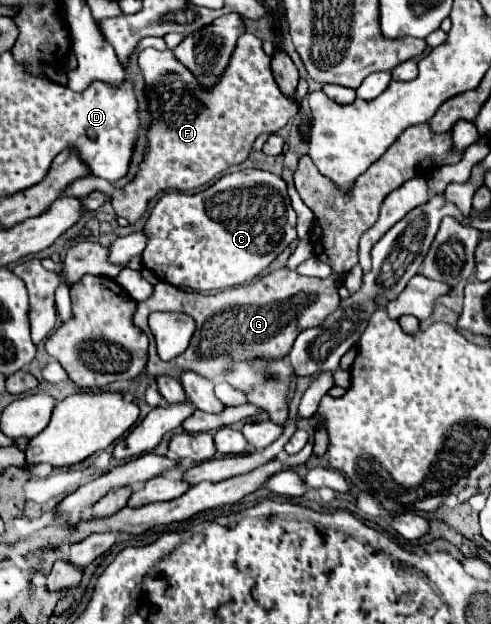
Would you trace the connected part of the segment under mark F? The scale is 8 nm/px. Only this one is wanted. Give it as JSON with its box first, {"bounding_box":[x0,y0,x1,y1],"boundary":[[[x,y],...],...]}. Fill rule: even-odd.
{"bounding_box":[65,34,308,224],"boundary":[[[255,34],[239,36],[227,72],[209,92],[199,90],[195,76],[175,60],[171,50],[159,52],[145,48],[139,52],[139,66],[147,82],[145,92],[153,122],[147,132],[149,148],[137,178],[119,190],[107,180],[88,174],[65,190],[67,196],[75,198],[86,197],[93,191],[111,192],[111,204],[117,216],[127,218],[131,224],[141,218],[157,192],[167,188],[189,192],[211,182],[223,170],[241,164],[249,156],[255,138],[263,132],[281,130],[301,110],[301,100],[308,93],[308,84],[302,78],[295,100],[279,90],[271,72],[271,58],[263,52],[261,38]]]}

